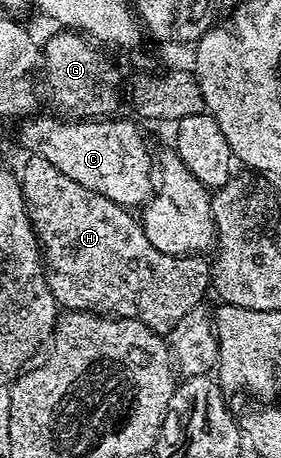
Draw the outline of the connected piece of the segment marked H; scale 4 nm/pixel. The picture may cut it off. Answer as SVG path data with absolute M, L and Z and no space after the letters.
M35 154L26 159L25 167L19 170L19 181L43 251L45 282L58 307L69 312L139 320L156 334L165 336L187 312L202 305L201 297L211 290L211 266L208 261L204 262L204 257L159 252L159 248L147 240L144 225L138 219L136 222L126 207L107 200L107 196L99 196L99 192L91 192L91 188L83 188L83 184L75 184L71 176L63 176L63 172L43 160L43 156Z

